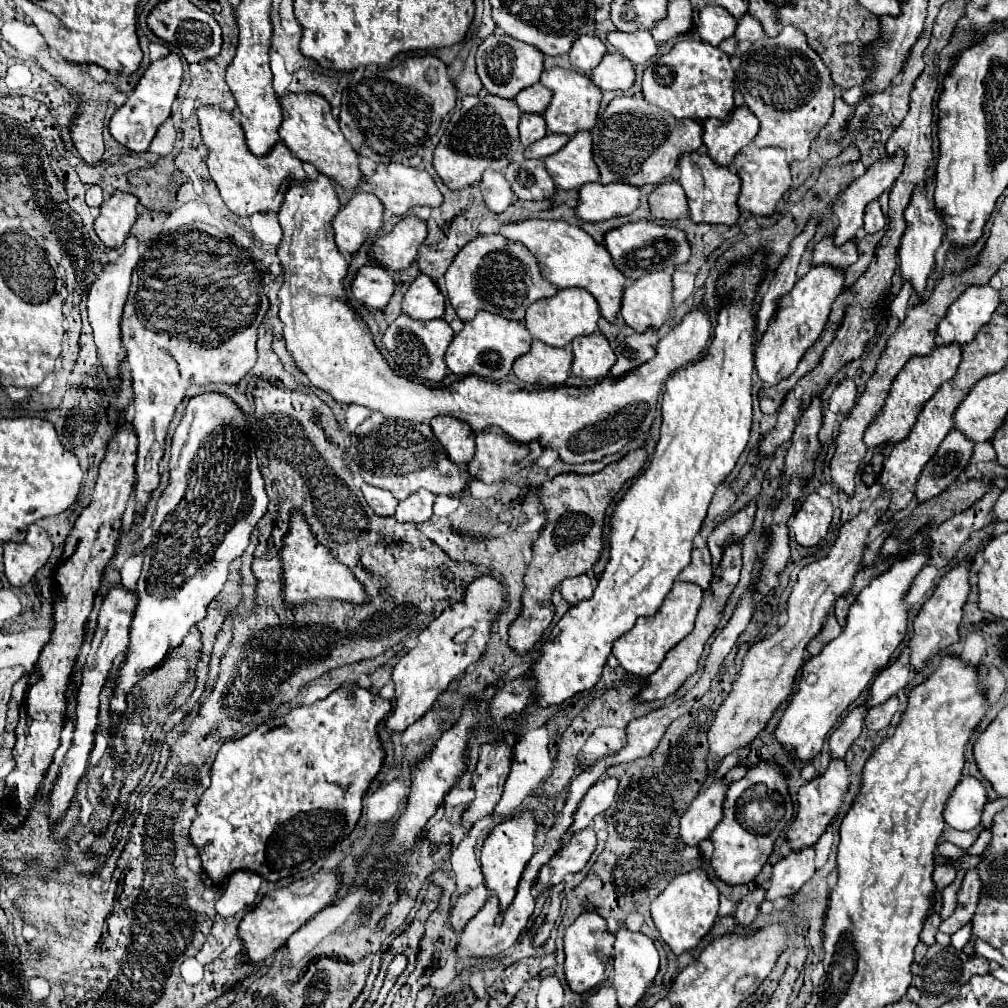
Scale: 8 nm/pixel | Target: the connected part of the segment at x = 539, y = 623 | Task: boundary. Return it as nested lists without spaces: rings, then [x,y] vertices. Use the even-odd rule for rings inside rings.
[[[637,448],[637,450],[631,450],[629,454],[625,454],[621,460],[609,464],[601,472],[595,472],[595,474],[589,474],[589,476],[583,476],[583,474],[559,474],[553,480],[547,480],[537,488],[537,498],[545,508],[545,524],[541,528],[539,538],[533,542],[533,560],[527,566],[525,576],[523,576],[523,582],[525,582],[525,592],[521,596],[523,610],[521,610],[519,618],[509,626],[509,646],[517,654],[527,654],[535,646],[535,642],[539,642],[539,638],[543,636],[545,628],[551,624],[551,620],[553,620],[551,594],[561,584],[561,580],[567,578],[567,576],[579,576],[579,574],[589,572],[595,566],[595,562],[599,560],[599,554],[601,554],[601,548],[603,548],[601,546],[601,532],[603,532],[605,512],[607,512],[609,504],[613,502],[615,494],[621,490],[621,486],[627,480],[633,480],[637,476],[637,472],[643,468],[645,458],[647,458],[645,450]]]

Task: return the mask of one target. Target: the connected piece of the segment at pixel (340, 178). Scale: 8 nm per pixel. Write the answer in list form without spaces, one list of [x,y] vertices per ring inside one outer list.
[[[285,94],[279,98],[283,106],[283,124],[279,128],[281,142],[303,162],[309,162],[317,172],[335,180],[345,190],[357,188],[363,174],[359,170],[357,152],[349,146],[339,130],[337,120],[331,116],[329,102],[319,94]]]

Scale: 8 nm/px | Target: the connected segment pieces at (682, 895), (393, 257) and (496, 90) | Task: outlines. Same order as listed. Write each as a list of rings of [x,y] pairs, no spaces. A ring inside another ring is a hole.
[[[701,868],[673,878],[671,884],[651,902],[653,924],[657,926],[661,938],[669,944],[675,956],[691,952],[699,946],[699,942],[713,928],[717,910],[719,910],[719,892],[715,884],[709,880],[707,872]]]
[[[405,216],[391,234],[385,234],[375,240],[373,246],[373,260],[391,272],[399,272],[409,268],[415,258],[417,250],[427,238],[427,224],[417,216]]]
[[[489,36],[477,48],[477,74],[489,94],[501,98],[515,98],[521,90],[535,84],[543,72],[543,52],[531,44],[511,36]]]

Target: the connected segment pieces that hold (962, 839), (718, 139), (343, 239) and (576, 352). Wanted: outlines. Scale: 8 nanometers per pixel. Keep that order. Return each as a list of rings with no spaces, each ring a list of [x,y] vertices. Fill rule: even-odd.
[[[979,824],[977,828],[973,828],[973,830],[969,830],[969,832],[959,832],[959,830],[953,830],[953,828],[945,826],[945,830],[943,830],[943,840],[947,840],[947,842],[955,844],[957,848],[967,850],[967,848],[977,840],[977,836],[979,836],[979,832],[981,832],[981,830],[983,830],[983,826],[981,826],[981,824]]]
[[[739,106],[727,120],[705,120],[703,130],[703,144],[707,146],[707,154],[717,164],[731,166],[735,154],[757,136],[759,122],[747,106]]]
[[[357,192],[333,218],[335,242],[341,254],[355,254],[383,226],[383,204],[375,194]]]
[[[601,332],[573,340],[573,374],[579,378],[605,378],[615,364],[615,352]]]

